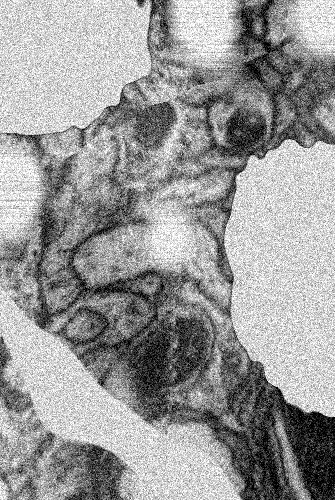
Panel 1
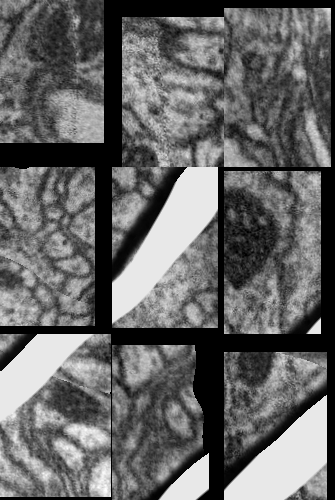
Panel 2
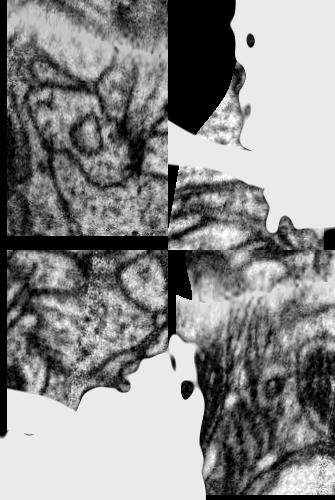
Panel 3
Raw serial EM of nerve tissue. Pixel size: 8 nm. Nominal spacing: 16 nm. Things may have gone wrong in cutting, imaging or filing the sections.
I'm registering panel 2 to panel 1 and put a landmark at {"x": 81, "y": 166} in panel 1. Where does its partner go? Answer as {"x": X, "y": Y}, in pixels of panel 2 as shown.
{"x": 302, "y": 230}

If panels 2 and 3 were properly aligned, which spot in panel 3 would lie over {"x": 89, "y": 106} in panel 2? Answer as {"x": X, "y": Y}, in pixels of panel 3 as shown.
{"x": 310, "y": 471}

